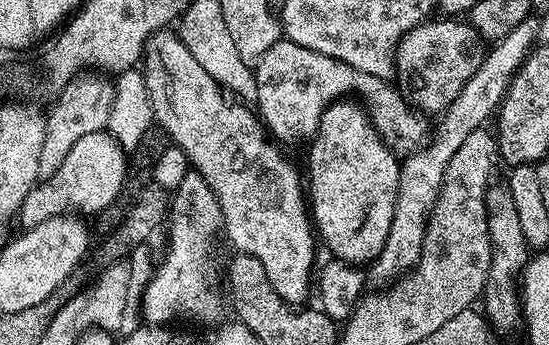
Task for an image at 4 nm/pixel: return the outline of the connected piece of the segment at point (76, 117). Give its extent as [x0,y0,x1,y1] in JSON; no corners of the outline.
[38,70,114,178]

